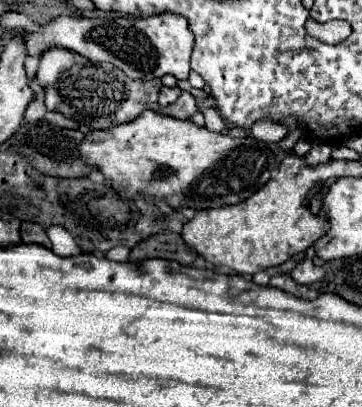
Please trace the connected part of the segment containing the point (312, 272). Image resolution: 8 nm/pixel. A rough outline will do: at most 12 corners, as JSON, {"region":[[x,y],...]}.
{"region":[[303,260],[291,272],[297,284],[313,284],[325,276],[321,266]]}

